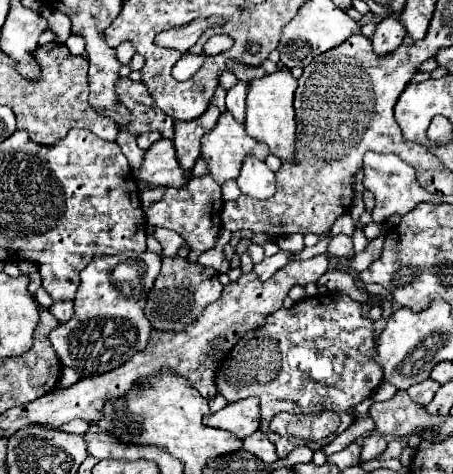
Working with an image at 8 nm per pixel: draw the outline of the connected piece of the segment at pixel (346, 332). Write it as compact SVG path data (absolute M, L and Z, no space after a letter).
M329 292L329 294L319 294L319 296L313 296L313 298L301 300L301 302L293 304L291 308L281 308L281 310L273 312L273 314L267 318L265 326L261 326L261 328L257 328L257 330L245 334L245 338L241 338L241 342L231 350L229 358L221 364L221 370L219 370L219 376L217 376L217 388L219 388L219 394L225 396L227 402L235 402L235 400L247 398L247 396L259 396L259 398L261 398L261 430L263 430L263 432L271 438L271 442L275 444L277 456L279 456L279 458L285 458L289 452L293 452L293 450L297 448L299 442L297 442L295 438L291 438L291 440L281 438L281 436L277 436L277 434L273 434L273 432L269 430L269 422L273 420L275 414L279 414L279 412L289 412L289 414L309 414L309 412L331 410L331 412L337 412L339 418L341 418L341 426L339 426L339 430L337 430L337 434L339 434L339 432L347 430L347 428L353 424L353 420L355 420L355 406L357 406L359 402L367 400L367 398L375 392L375 388L381 384L381 380L383 380L383 370L381 370L381 366L373 360L375 354L377 354L375 342L373 342L373 322L369 322L369 318L363 316L363 314L369 312L369 308L371 308L371 306L365 306L365 304L359 304L359 302L351 300L347 294L333 294L333 292Z

